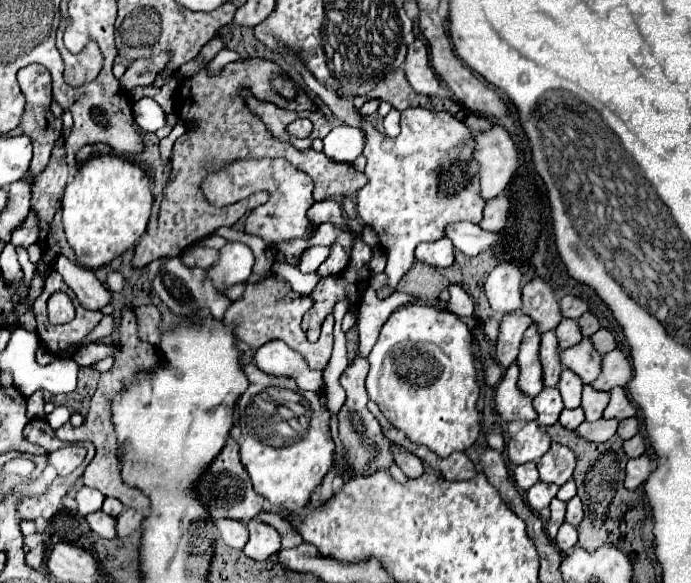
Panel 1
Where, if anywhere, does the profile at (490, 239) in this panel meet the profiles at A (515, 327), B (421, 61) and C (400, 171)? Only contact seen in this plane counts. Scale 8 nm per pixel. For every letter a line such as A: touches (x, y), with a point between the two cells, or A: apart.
A: apart
B: apart
C: touches (457, 222)

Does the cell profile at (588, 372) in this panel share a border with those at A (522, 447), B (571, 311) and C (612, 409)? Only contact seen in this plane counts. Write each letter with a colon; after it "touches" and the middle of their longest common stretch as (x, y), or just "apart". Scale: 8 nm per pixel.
A: apart
B: apart
C: apart

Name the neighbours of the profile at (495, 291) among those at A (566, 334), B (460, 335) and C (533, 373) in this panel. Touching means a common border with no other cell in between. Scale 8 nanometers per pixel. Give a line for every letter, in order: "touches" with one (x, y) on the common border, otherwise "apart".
A: apart
B: apart
C: apart

